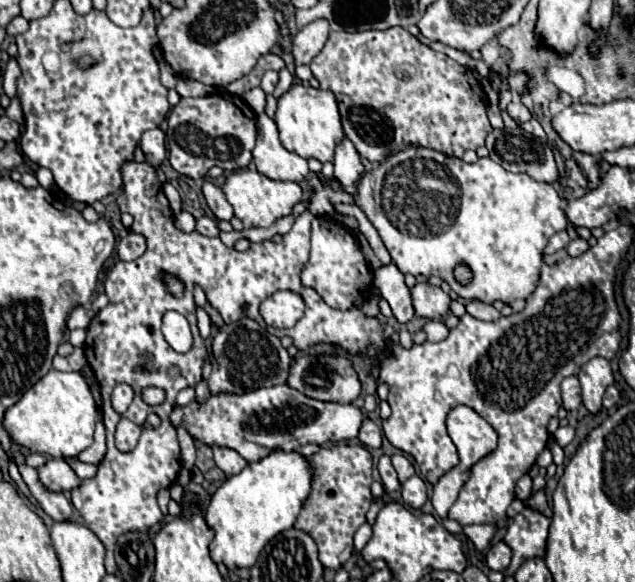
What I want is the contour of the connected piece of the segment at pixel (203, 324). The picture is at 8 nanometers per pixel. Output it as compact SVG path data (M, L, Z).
M198 308L198 330L200 330L200 336L206 340L212 332L212 322L208 318L208 314L204 312L204 308Z

